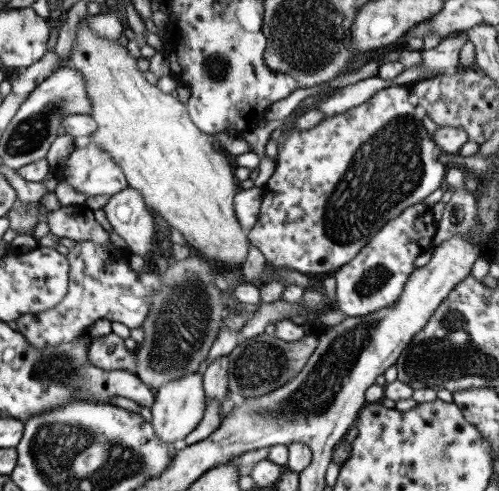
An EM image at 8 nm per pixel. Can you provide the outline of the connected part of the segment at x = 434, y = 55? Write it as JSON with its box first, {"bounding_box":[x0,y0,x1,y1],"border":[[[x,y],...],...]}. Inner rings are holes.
{"bounding_box":[415,30,467,80],"border":[[[463,30],[449,32],[441,38],[437,47],[419,51],[421,62],[415,67],[424,67],[426,73],[426,76],[421,80],[458,71],[460,69],[458,64],[459,50],[467,39],[467,34]]]}

